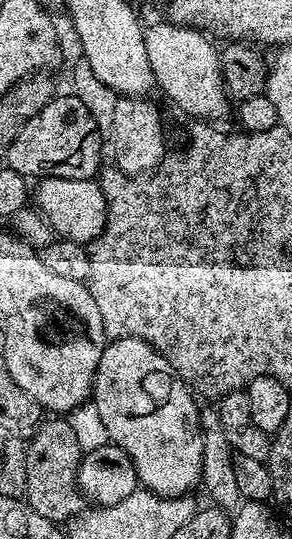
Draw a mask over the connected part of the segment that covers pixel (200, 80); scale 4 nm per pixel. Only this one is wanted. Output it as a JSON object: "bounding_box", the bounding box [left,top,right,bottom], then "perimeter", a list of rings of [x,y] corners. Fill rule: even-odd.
{"bounding_box":[144,21,225,119],"perimeter":[[[170,21],[148,26],[144,35],[154,82],[160,85],[181,110],[195,116],[195,119],[210,118],[207,116],[215,115],[225,107],[225,101],[221,97],[223,80],[220,52],[205,37],[208,36],[192,26],[175,25]]]}

